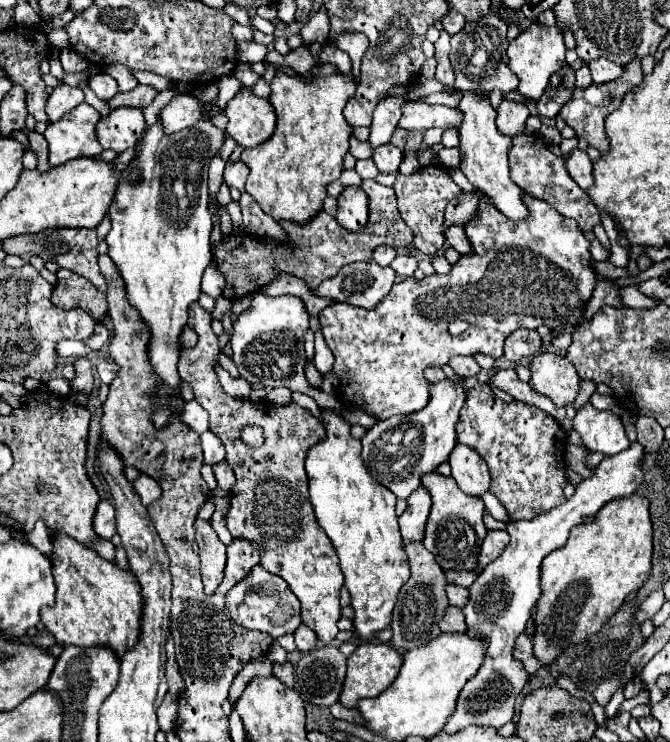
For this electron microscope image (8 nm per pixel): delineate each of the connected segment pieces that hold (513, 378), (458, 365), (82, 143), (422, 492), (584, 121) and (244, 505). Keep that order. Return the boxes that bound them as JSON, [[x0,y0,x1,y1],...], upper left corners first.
[[490,368,566,420],[448,356,482,380],[44,102,102,166],[398,486,430,540],[562,60,642,152],[178,302,344,644]]

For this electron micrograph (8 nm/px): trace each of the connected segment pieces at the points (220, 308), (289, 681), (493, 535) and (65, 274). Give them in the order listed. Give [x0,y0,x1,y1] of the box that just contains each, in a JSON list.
[[212,296,232,320],[274,662,294,688],[478,530,508,568],[52,270,108,320]]

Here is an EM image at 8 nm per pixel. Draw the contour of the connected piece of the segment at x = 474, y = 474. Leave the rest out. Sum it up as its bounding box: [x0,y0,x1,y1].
[448,444,490,498]

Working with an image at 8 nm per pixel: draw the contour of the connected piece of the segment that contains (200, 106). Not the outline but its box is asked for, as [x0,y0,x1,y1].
[160,92,210,132]

